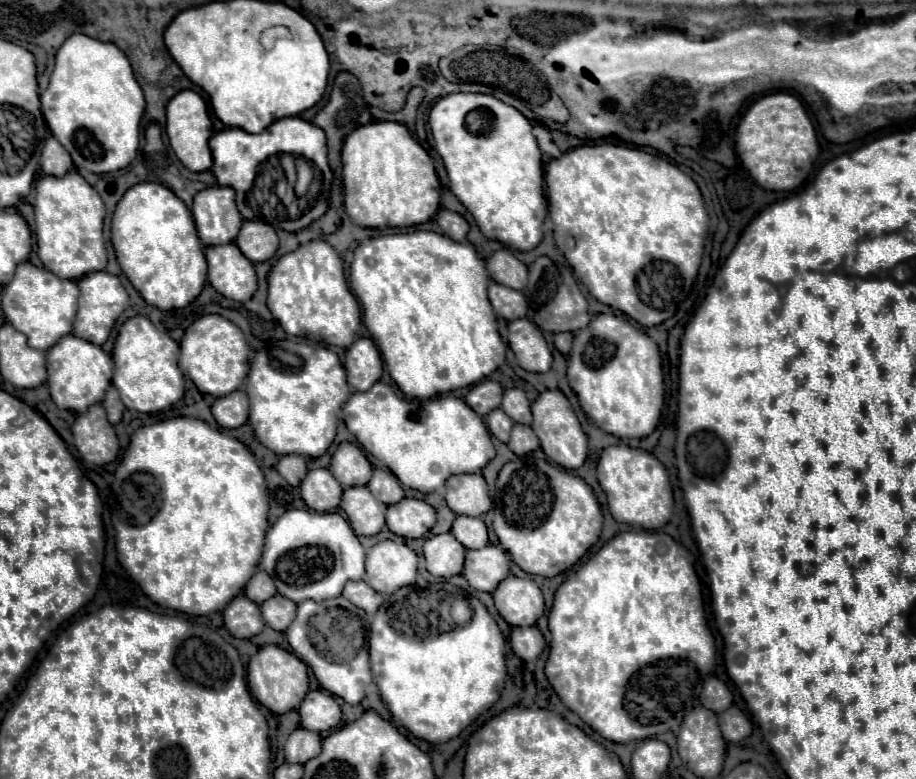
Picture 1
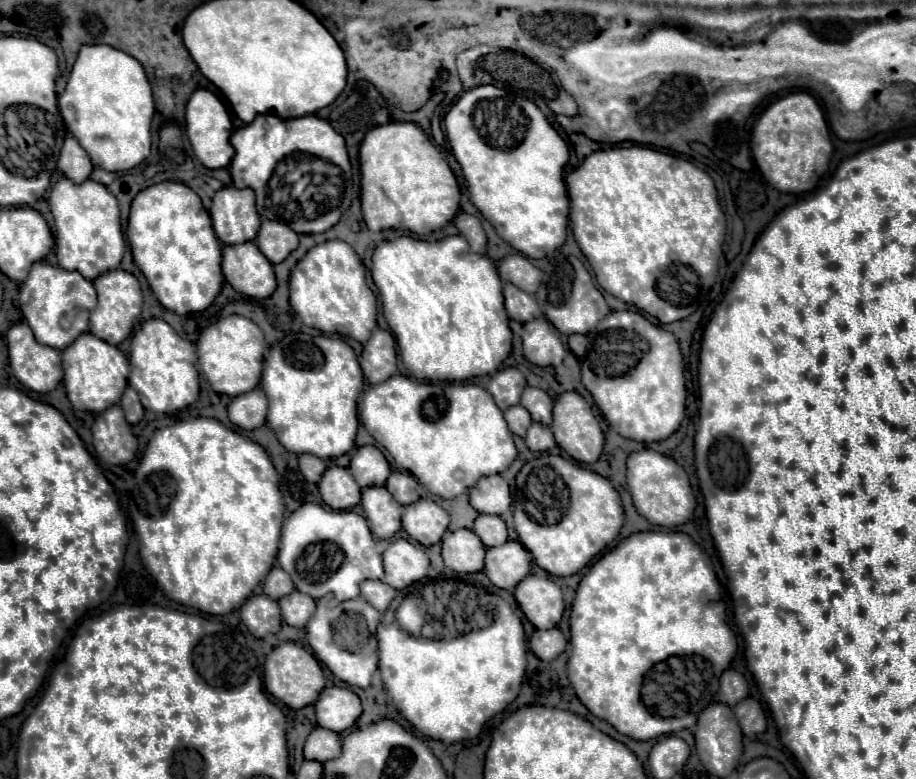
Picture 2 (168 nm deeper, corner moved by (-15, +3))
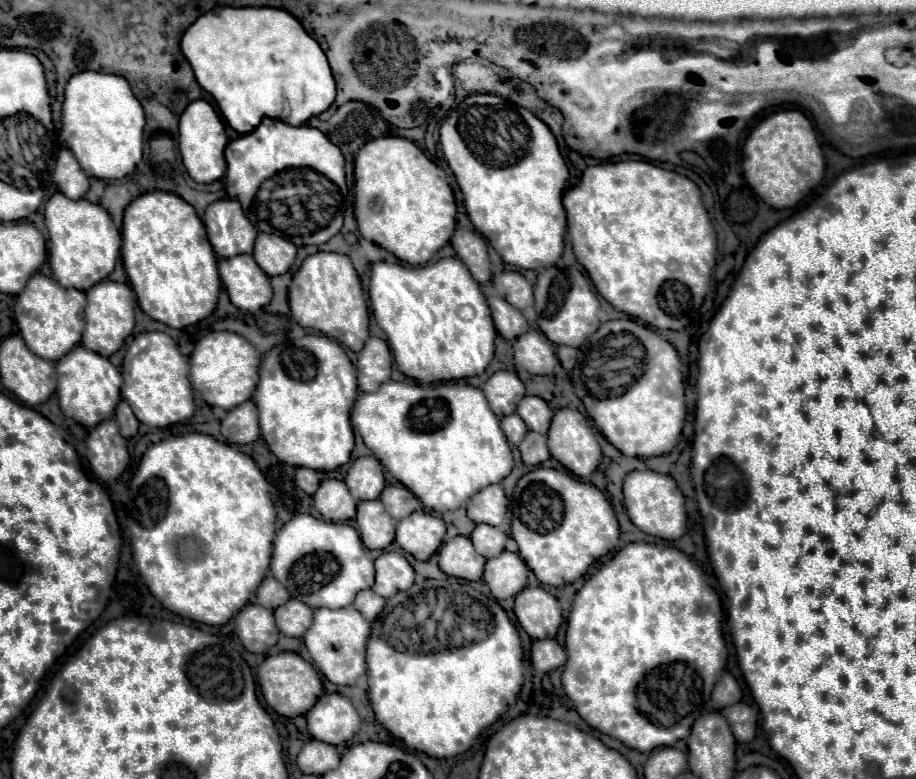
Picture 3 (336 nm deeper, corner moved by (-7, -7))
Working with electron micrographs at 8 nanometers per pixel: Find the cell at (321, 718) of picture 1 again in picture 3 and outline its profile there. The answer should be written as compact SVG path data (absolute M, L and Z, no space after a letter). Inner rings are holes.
M326 693L306 713L308 731L314 739L340 745L360 731L360 717L350 699L338 693Z

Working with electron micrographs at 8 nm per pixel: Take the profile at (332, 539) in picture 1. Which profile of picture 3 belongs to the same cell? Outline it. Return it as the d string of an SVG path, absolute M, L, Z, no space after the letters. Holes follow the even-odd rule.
M294 515L276 531L270 569L294 599L310 607L348 607L358 591L374 585L374 561L366 555L354 527L322 521L312 515Z

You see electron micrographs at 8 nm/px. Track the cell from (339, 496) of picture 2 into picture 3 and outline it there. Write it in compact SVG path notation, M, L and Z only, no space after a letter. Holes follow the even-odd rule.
M324 479L314 493L314 507L326 521L348 521L356 517L356 501L344 481Z

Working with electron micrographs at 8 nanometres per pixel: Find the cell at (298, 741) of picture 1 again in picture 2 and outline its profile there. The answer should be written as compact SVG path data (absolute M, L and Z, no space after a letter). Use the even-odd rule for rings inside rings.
M316 727L304 743L304 759L314 759L320 763L328 759L336 759L340 751L342 751L340 737L324 727Z

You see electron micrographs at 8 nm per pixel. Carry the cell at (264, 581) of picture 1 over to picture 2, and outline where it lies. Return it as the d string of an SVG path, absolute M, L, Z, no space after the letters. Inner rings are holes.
M274 567L268 577L264 579L262 591L270 597L270 599L282 599L284 595L290 595L294 591L294 583L292 579L288 579L288 573L282 571L280 567Z

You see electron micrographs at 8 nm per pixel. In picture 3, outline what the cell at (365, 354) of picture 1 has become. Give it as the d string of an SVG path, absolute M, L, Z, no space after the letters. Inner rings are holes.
M370 337L364 349L358 353L356 371L358 371L358 387L364 393L372 393L384 381L388 381L392 371L392 355L386 341L382 341L380 337Z

